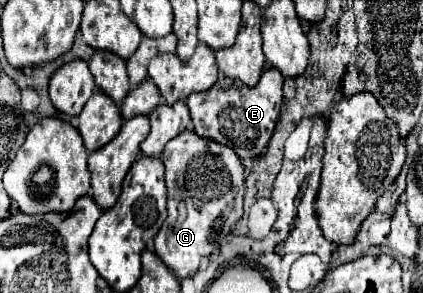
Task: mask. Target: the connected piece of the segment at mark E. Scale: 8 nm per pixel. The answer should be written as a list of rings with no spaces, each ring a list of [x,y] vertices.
[[[266,68],[256,86],[246,86],[234,82],[228,88],[220,88],[214,92],[214,86],[206,92],[194,92],[186,100],[192,118],[192,130],[198,136],[212,138],[220,144],[230,146],[240,158],[260,156],[266,148],[274,126],[278,122],[278,114],[282,108],[282,82],[284,78],[274,68]]]

